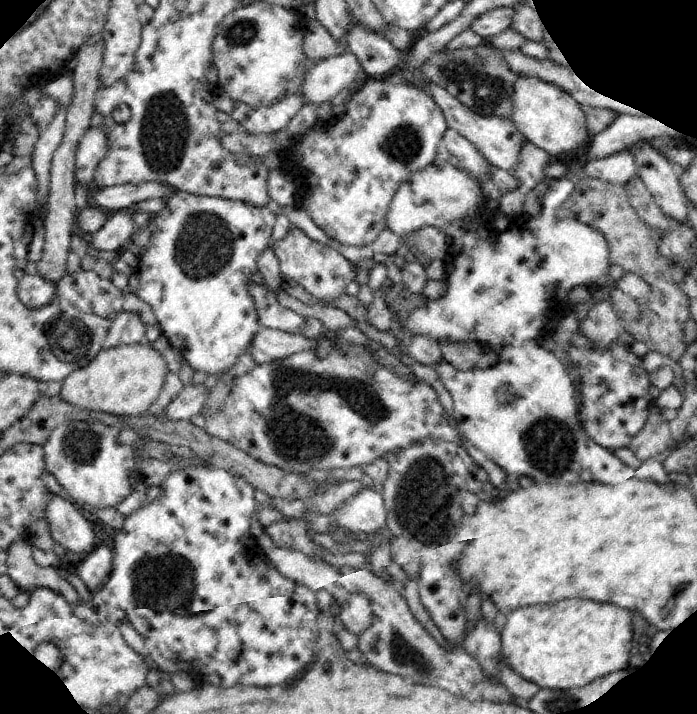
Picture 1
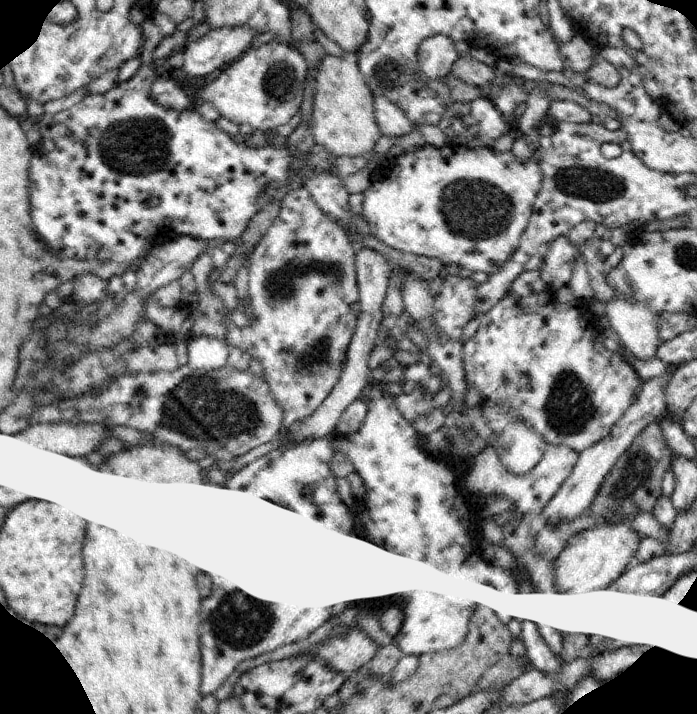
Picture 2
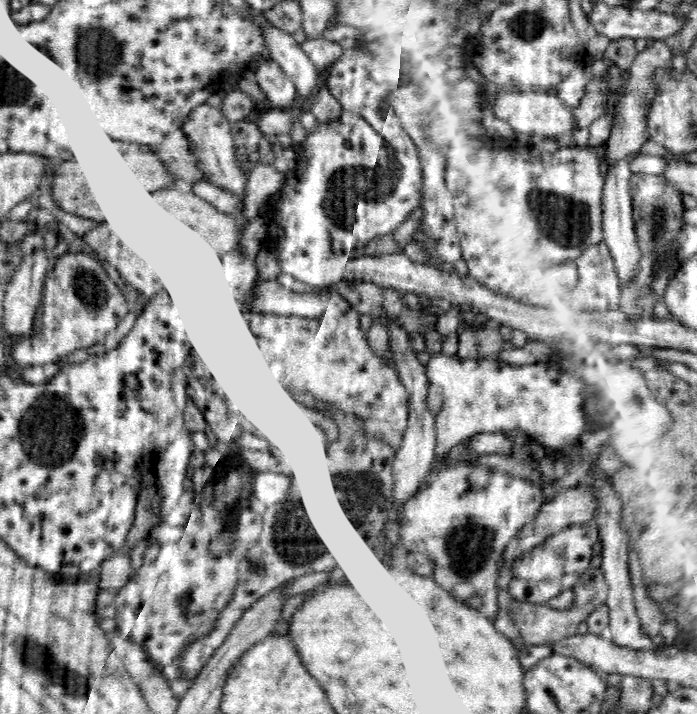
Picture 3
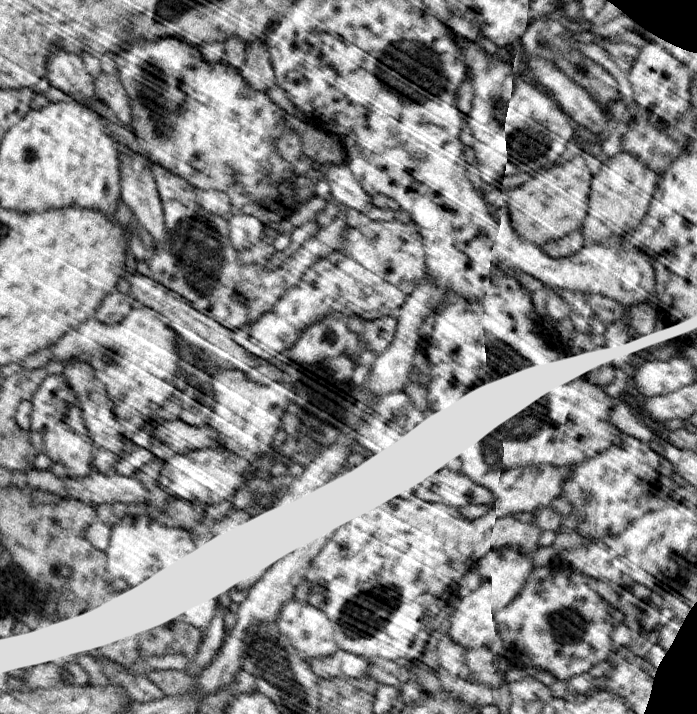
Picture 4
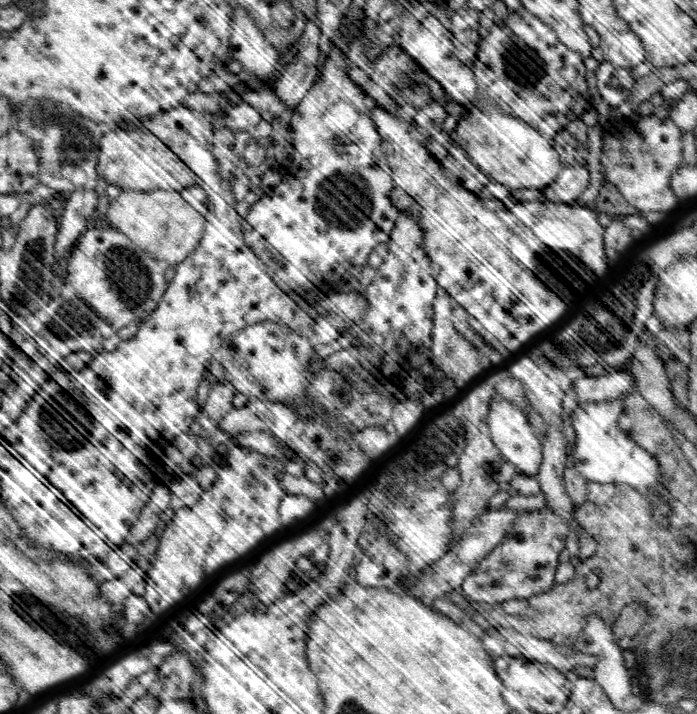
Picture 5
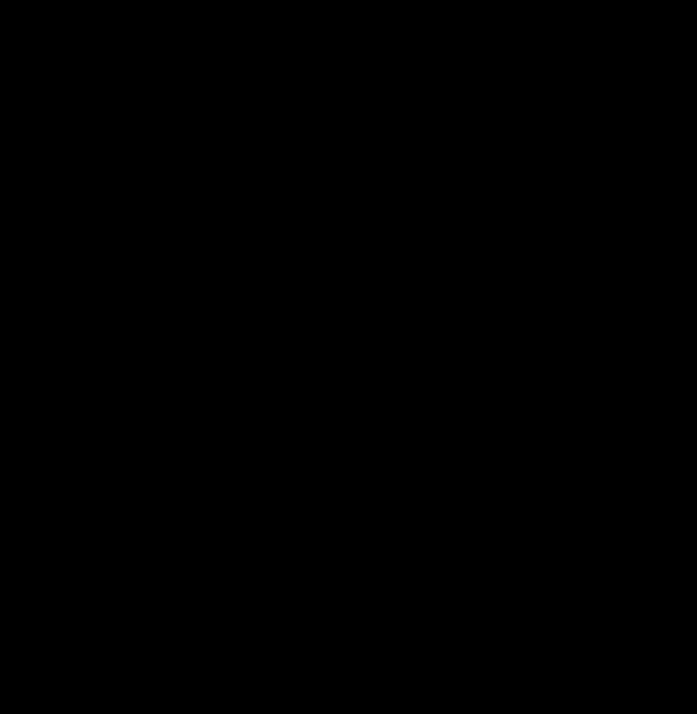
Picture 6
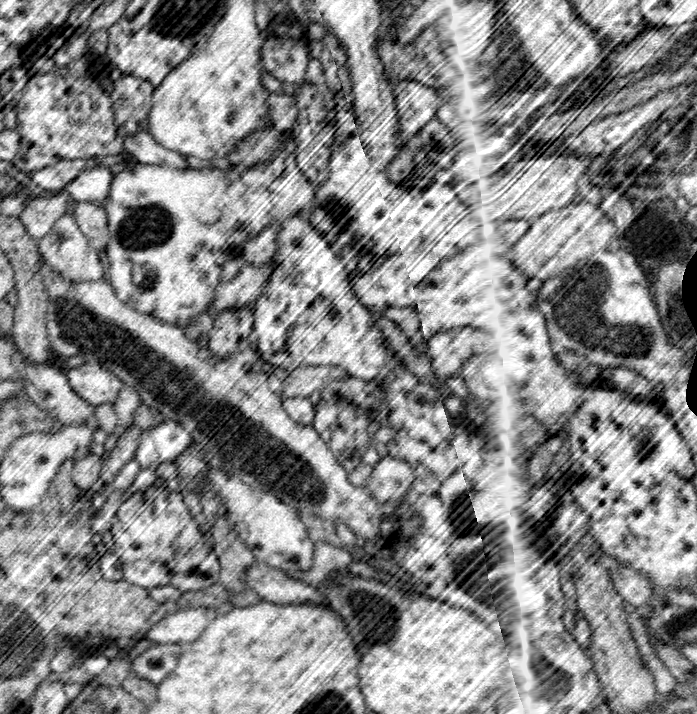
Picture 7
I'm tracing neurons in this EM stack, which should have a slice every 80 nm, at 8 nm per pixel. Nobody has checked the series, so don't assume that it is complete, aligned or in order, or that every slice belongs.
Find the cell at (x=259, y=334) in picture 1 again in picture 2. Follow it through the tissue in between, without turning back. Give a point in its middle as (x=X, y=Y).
(x=373, y=269)

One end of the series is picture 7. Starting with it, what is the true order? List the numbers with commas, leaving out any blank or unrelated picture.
7, 5, 4, 3, 2, 1

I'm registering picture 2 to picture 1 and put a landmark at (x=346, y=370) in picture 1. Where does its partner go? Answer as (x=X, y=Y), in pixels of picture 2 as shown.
(x=345, y=339)

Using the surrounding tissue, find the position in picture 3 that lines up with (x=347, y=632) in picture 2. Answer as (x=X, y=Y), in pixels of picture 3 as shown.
(x=567, y=492)

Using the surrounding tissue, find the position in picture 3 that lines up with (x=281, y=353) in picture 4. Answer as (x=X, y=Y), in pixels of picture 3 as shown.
(x=402, y=388)

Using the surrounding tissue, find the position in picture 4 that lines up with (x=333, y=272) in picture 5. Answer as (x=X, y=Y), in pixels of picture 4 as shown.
(x=433, y=363)

